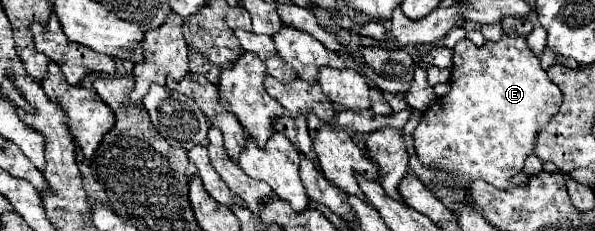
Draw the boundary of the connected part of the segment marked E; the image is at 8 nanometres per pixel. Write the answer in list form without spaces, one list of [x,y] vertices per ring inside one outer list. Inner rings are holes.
[[[506,35],[504,39],[500,39],[498,43],[492,41],[484,41],[482,47],[476,47],[470,39],[462,39],[456,43],[454,47],[454,65],[452,65],[452,77],[450,77],[450,93],[446,97],[436,99],[424,113],[422,113],[422,121],[416,127],[416,131],[412,133],[414,137],[414,147],[416,147],[416,155],[422,161],[422,165],[426,165],[430,171],[434,171],[436,175],[446,175],[448,185],[452,191],[464,191],[464,181],[476,181],[476,179],[484,179],[486,183],[494,185],[496,189],[510,189],[512,187],[512,177],[516,173],[520,173],[524,169],[526,159],[534,153],[534,141],[538,137],[538,133],[548,125],[548,121],[552,121],[554,113],[560,109],[560,101],[562,101],[562,91],[556,89],[556,85],[550,81],[548,73],[542,69],[538,55],[534,55],[526,43],[524,37],[510,37]]]

